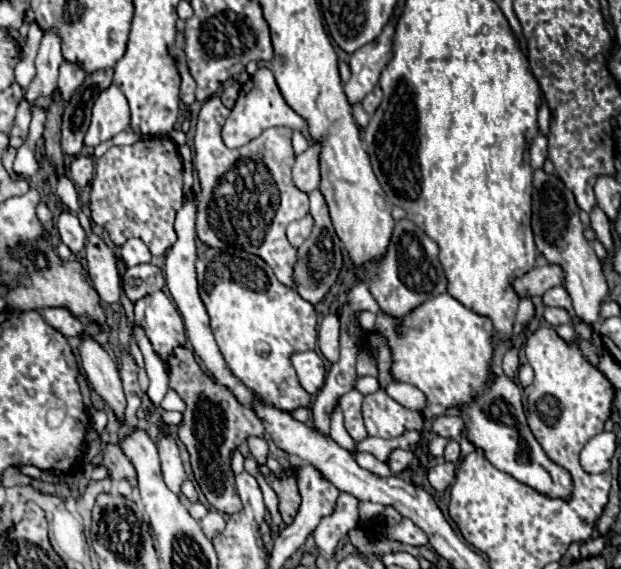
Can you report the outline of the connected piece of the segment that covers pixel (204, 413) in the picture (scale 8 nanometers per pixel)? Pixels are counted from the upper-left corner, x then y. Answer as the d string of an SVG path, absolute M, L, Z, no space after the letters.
M178 346L168 362L170 362L170 388L174 388L186 402L184 422L180 424L178 438L180 442L184 442L184 446L190 452L194 476L210 506L226 514L242 512L244 506L236 492L234 472L230 468L230 456L238 448L238 444L244 442L248 436L264 438L266 434L264 424L256 416L256 412L242 406L226 386L214 382L200 370L194 352L190 348Z

